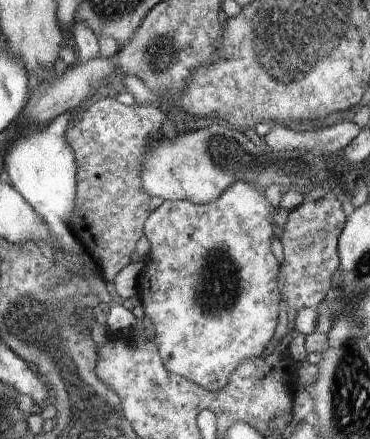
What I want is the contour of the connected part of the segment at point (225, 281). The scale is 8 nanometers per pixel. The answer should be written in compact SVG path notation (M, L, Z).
M237 180L207 204L164 200L145 221L144 235L151 243L151 251L143 261L145 268L137 282L136 296L153 323L155 344L169 372L205 390L221 390L243 360L259 358L271 344L279 324L281 302L277 286L279 263L271 251L273 211L263 186Z

